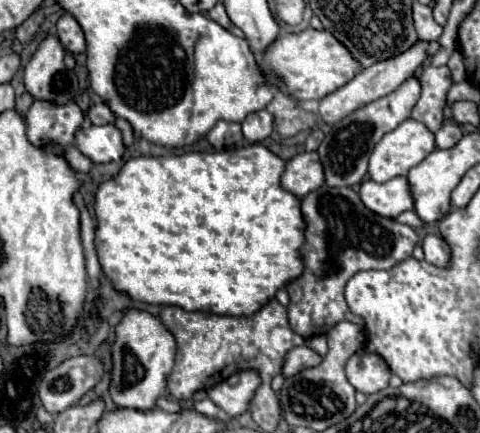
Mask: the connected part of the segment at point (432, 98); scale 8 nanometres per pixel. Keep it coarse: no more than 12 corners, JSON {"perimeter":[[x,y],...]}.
{"perimeter":[[425,65],[411,117],[437,131],[453,85],[449,67]]}

